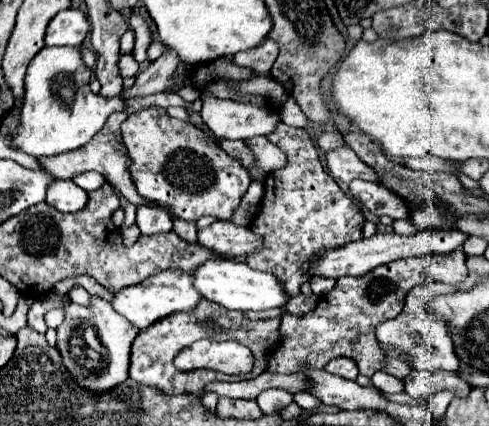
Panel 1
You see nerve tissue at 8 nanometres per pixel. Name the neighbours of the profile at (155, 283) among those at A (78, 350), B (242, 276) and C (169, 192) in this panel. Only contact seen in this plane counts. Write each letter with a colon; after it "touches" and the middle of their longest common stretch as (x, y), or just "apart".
A: touches (124, 316)
B: touches (195, 286)
C: apart

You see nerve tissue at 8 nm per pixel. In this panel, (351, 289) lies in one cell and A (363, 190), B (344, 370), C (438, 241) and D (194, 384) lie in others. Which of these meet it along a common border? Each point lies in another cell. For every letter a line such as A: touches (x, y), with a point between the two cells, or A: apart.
A: apart
B: touches (345, 357)
C: touches (420, 256)
D: touches (275, 344)

